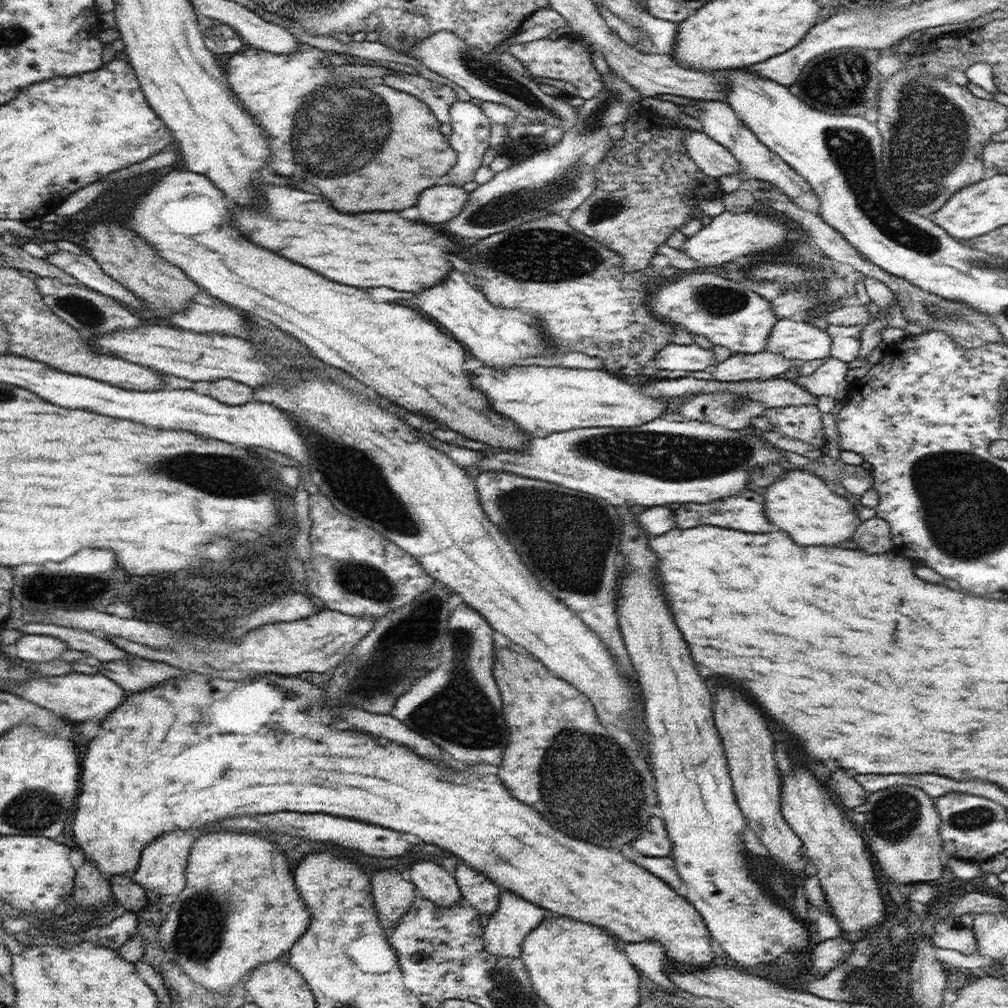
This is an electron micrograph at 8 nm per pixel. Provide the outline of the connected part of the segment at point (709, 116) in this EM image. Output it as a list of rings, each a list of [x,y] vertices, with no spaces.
[[[702,100],[696,102],[699,110],[699,120],[702,128],[708,137],[725,146],[738,161],[741,173],[739,175],[730,175],[729,177],[720,178],[722,191],[728,194],[738,190],[738,186],[744,180],[758,179],[769,182],[774,189],[784,193],[790,199],[798,198],[804,193],[812,193],[813,188],[806,182],[806,179],[798,174],[789,164],[786,164],[775,152],[772,152],[767,146],[764,146],[760,140],[754,135],[738,119],[734,109],[726,101]]]

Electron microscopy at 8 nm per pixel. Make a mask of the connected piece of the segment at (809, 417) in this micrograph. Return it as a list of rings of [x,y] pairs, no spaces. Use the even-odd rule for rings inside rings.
[[[816,405],[784,406],[769,408],[766,417],[771,422],[772,429],[782,436],[790,436],[803,440],[824,451],[826,436],[821,425],[821,412]]]

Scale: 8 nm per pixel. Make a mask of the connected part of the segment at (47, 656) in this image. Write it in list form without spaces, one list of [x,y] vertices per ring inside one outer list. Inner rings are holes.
[[[24,634],[11,651],[21,660],[36,662],[48,662],[60,658],[60,654],[66,652],[69,646],[59,638],[46,635]]]

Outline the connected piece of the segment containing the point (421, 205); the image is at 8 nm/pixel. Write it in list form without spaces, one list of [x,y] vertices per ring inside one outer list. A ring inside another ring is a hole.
[[[452,184],[448,186],[432,186],[420,194],[416,208],[420,212],[420,220],[424,222],[448,222],[468,202],[469,193],[462,187]]]

